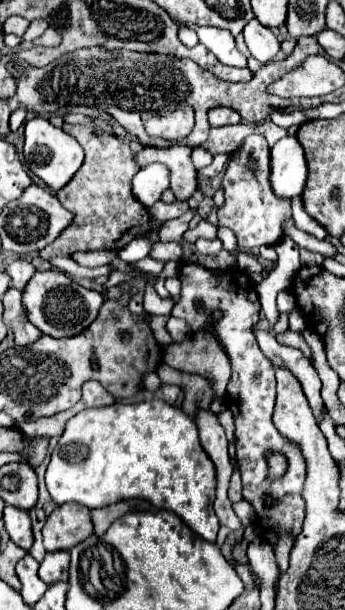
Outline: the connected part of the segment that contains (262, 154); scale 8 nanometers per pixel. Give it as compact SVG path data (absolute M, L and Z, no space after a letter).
M251 134L243 146L231 154L231 160L227 164L225 176L223 176L223 188L225 188L225 204L219 208L218 225L233 230L237 236L239 250L251 252L253 248L259 248L263 244L273 246L279 242L283 230L283 220L291 218L291 202L275 198L271 184L269 184L269 146L267 140L259 134Z

